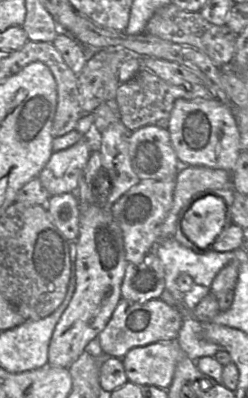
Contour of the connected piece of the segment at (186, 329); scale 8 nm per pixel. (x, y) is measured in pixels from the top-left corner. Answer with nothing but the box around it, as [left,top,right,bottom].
[175,304,224,361]

